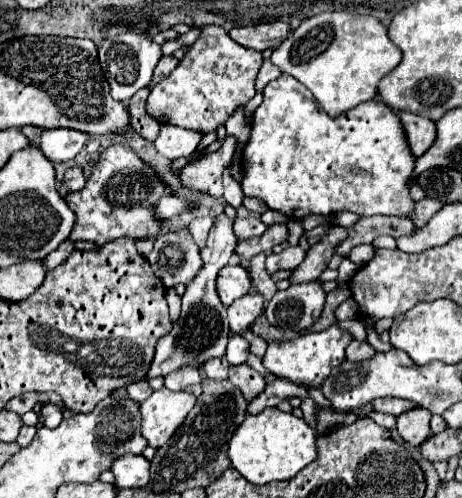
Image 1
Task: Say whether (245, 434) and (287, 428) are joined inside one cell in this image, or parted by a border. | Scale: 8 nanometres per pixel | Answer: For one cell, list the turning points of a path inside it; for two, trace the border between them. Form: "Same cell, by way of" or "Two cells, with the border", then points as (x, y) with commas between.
Same cell, by way of (266, 432)

